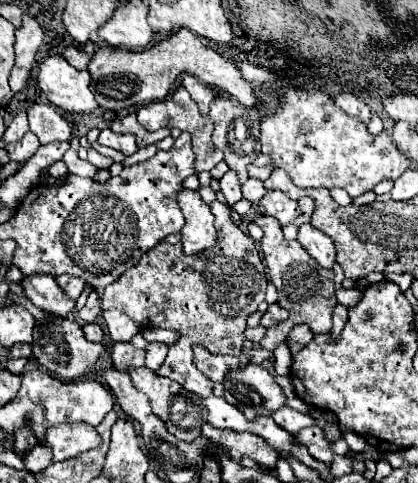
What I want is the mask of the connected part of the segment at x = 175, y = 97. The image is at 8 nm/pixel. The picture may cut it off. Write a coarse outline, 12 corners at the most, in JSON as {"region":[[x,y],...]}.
{"region":[[178,86],[168,98],[142,106],[146,130],[180,128],[192,134],[196,172],[212,170],[212,122]]}

